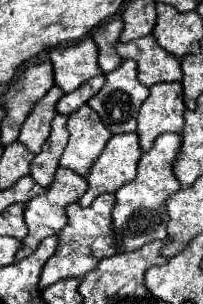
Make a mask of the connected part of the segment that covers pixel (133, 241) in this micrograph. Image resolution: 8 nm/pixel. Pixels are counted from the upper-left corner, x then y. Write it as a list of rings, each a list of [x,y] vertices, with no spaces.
[[[164,133],[160,139],[154,141],[154,147],[142,155],[138,163],[138,175],[132,183],[120,187],[116,191],[116,207],[114,207],[114,229],[118,233],[118,241],[122,251],[132,251],[140,249],[142,245],[156,241],[156,239],[166,239],[166,225],[168,225],[168,211],[166,211],[166,199],[182,189],[180,181],[176,179],[172,165],[178,157],[182,145],[182,137],[178,133]]]

